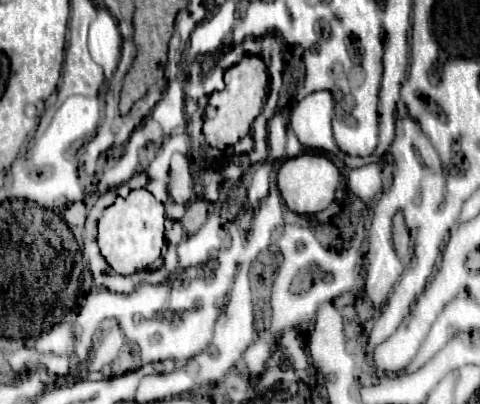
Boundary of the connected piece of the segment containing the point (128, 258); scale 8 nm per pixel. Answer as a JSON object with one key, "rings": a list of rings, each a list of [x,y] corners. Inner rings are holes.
{"rings":[[[146,188],[130,190],[126,198],[116,198],[98,222],[98,246],[102,256],[118,274],[132,274],[156,262],[164,248],[164,204]]]}

